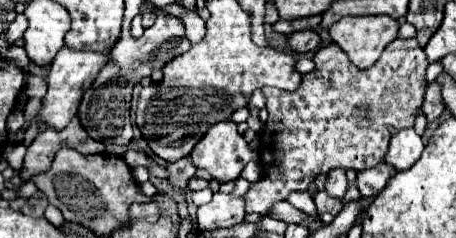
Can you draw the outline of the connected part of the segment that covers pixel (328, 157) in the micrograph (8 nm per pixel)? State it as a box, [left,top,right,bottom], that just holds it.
[242,38,428,216]

